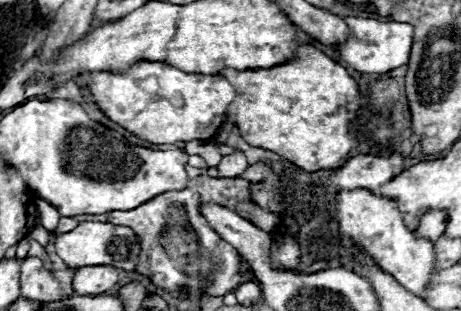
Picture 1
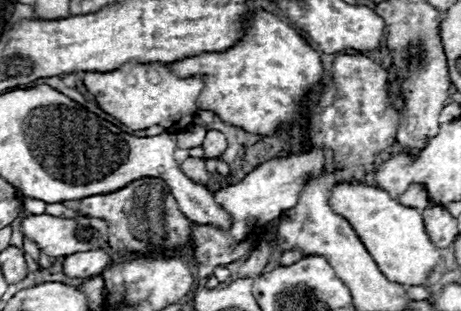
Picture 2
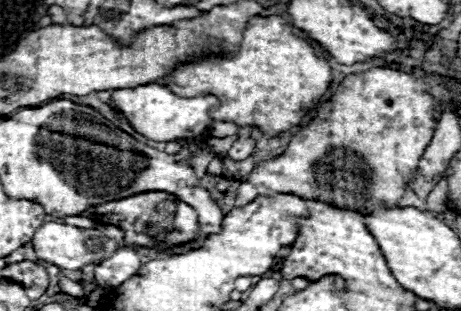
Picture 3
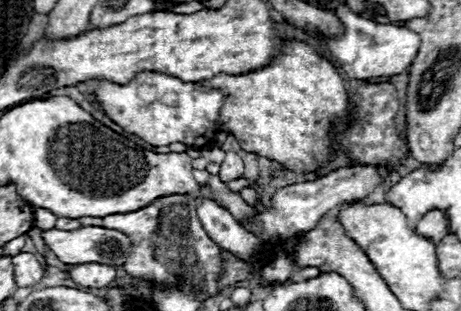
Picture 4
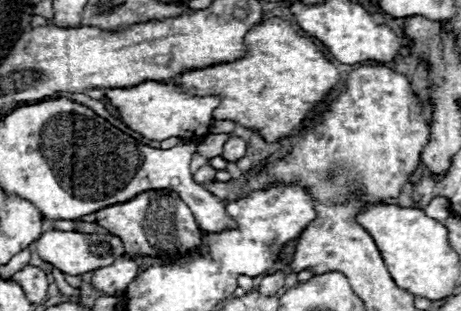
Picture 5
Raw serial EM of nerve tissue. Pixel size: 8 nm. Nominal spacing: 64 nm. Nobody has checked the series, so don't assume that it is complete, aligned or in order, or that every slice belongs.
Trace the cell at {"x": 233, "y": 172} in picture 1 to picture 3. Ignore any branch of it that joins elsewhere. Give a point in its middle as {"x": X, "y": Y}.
{"x": 244, "y": 147}

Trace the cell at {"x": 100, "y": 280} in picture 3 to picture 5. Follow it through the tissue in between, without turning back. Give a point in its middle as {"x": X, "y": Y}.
{"x": 113, "y": 280}

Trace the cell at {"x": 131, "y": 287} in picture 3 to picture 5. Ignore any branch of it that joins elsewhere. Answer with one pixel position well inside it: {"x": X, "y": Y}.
{"x": 164, "y": 304}

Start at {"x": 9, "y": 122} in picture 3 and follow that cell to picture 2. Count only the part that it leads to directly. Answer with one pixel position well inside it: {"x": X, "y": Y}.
{"x": 53, "y": 151}

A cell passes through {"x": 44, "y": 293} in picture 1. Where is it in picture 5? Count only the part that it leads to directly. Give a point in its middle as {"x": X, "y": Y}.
{"x": 35, "y": 283}

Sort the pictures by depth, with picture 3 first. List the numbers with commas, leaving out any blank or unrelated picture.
3, 5, 2, 4, 1

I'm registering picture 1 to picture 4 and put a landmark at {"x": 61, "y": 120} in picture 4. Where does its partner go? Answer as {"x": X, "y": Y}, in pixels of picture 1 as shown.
{"x": 62, "y": 119}

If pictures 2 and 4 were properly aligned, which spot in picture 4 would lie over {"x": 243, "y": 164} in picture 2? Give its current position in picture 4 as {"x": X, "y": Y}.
{"x": 261, "y": 186}

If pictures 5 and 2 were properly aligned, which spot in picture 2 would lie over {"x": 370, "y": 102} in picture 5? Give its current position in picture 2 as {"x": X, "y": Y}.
{"x": 349, "y": 90}

